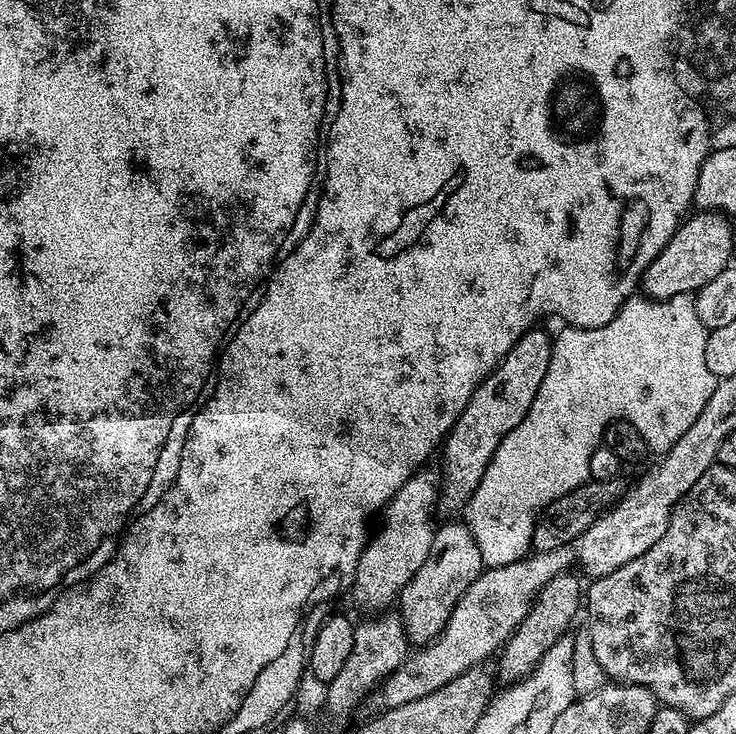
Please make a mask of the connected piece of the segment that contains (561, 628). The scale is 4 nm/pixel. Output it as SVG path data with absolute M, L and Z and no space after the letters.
M560 573L542 588L533 601L533 606L526 618L512 631L512 636L504 643L498 654L500 660L500 676L505 685L515 684L532 672L534 666L546 652L561 637L567 635L578 608L582 606L582 584L573 575L575 573Z

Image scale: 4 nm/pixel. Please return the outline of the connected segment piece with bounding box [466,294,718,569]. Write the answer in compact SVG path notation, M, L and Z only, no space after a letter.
M633 294L629 296L626 303L618 310L618 314L606 326L601 328L564 326L560 333L555 333L550 354L550 370L546 370L546 378L542 378L542 386L538 386L538 394L534 394L534 402L530 402L530 410L526 410L526 418L522 418L522 422L518 422L518 426L514 426L514 430L510 430L510 434L506 434L502 438L490 466L486 466L486 474L482 474L482 482L478 482L478 490L474 490L471 500L466 505L466 513L468 512L466 523L472 532L474 542L478 542L478 554L482 554L485 569L506 566L510 562L522 560L529 555L532 548L534 526L540 519L541 512L548 507L550 502L562 498L562 494L570 494L570 490L574 490L579 484L583 484L585 480L589 479L591 455L602 444L604 431L608 429L609 424L623 422L634 426L634 430L638 430L638 434L642 434L642 438L646 438L649 453L663 454L672 449L674 442L678 442L678 438L682 438L682 434L686 434L686 430L690 430L690 426L694 426L694 418L698 418L698 414L702 414L706 402L710 402L710 394L714 394L718 383L717 376L710 374L710 370L706 367L707 337L708 332L702 318L698 318L696 301L691 295L675 296L669 300L649 300L643 294Z

